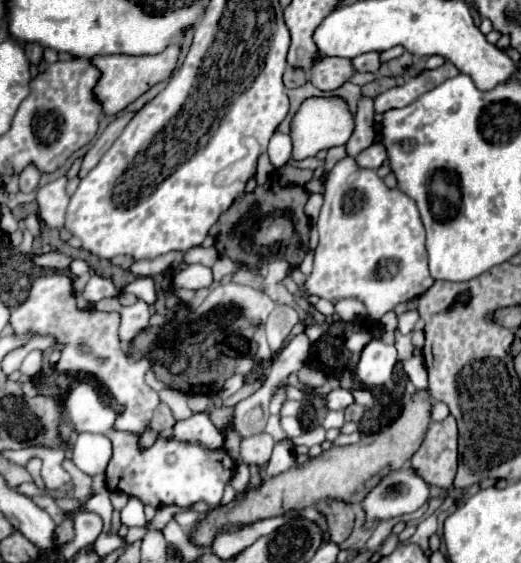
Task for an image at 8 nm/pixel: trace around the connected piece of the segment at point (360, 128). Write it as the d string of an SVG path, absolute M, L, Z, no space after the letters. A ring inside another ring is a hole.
M361 96L359 104L357 104L357 114L355 114L355 132L353 132L351 140L345 144L349 156L359 154L361 150L365 150L373 144L373 138L375 138L373 114L375 114L373 98Z

